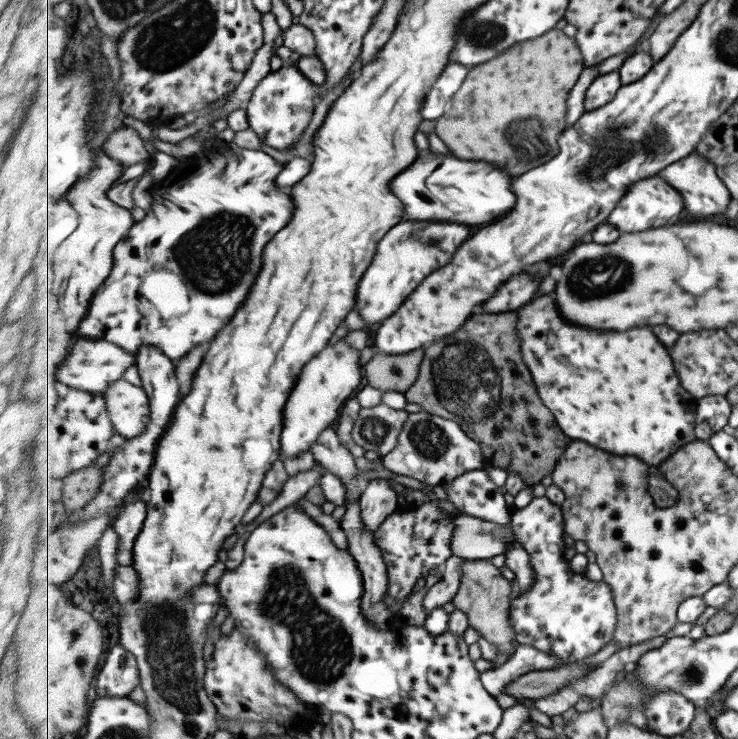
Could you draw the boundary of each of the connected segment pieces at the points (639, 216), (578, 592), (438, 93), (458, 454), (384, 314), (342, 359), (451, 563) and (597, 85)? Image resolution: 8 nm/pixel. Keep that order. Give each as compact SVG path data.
M655 176L655 178L640 180L637 184L633 184L629 194L621 202L621 208L617 208L613 216L609 216L609 222L617 226L621 232L643 232L649 228L659 228L669 224L671 218L679 216L683 210L685 210L685 204L679 190L675 190L665 178Z
M546 496L534 497L526 507L513 511L511 527L516 540L531 555L536 581L533 589L513 600L510 610L520 645L531 645L569 665L597 654L610 644L619 617L613 589L605 579L595 581L586 573L576 573L571 560L565 558L564 526L564 509Z
M449 63L448 67L441 73L440 78L432 86L426 96L425 120L437 120L445 114L447 104L453 100L453 96L457 94L457 90L461 88L463 80L467 78L469 68L463 64Z
M420 410L410 414L397 446L381 459L382 464L395 474L413 477L431 487L451 482L467 471L486 468L481 445L473 440L458 422Z
M411 220L401 222L397 228L381 240L381 248L377 250L377 260L373 260L373 268L361 280L361 290L358 290L356 307L360 308L366 327L381 324L395 312L399 311L409 295L424 283L435 270L447 266L459 246L470 238L471 228L463 224L447 224L447 222L425 222Z
M342 338L334 344L328 344L301 371L300 378L284 410L284 432L282 433L282 453L284 457L296 459L305 450L317 442L321 432L336 425L345 402L352 398L355 390L361 386L361 352L351 348Z
M455 555L446 560L446 569L442 578L428 590L424 598L424 607L428 614L443 606L443 604L452 602L456 592L460 589L462 579L460 566L463 561L467 561L467 559Z
M611 71L604 75L599 75L586 92L584 105L588 111L596 111L612 102L617 91L624 85L620 77L620 71Z

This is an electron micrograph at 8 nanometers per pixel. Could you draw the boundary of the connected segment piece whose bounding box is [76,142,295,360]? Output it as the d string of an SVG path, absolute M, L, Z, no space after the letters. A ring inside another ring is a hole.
M233 142L225 144L225 149L204 151L200 156L188 158L188 161L189 164L185 164L184 172L181 172L181 175L177 176L176 179L173 180L173 176L169 176L169 180L161 180L161 184L157 184L157 187L153 190L153 208L142 221L137 221L132 226L132 230L116 246L112 275L99 290L96 290L87 316L77 327L77 338L105 340L124 348L127 352L134 353L135 356L140 354L142 346L154 346L169 358L178 360L197 345L205 344L205 342L211 343L216 338L217 333L226 326L227 322L230 322L229 318L235 316L237 308L245 302L257 274L261 272L265 247L268 246L268 242L275 234L288 226L295 213L293 197L287 192L283 192L276 185L276 179L283 172L284 166L279 164L277 160L273 160L265 152L241 148Z

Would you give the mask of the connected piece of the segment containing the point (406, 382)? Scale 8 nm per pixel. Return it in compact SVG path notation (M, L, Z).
M424 348L408 352L406 355L388 355L375 351L373 358L366 363L368 384L384 393L390 390L406 393L420 378L420 368L424 362Z

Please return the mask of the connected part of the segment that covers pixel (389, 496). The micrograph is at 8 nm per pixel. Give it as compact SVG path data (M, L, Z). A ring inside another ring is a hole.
M372 479L366 489L362 492L360 505L362 508L362 519L366 526L364 529L375 532L385 520L387 520L399 507L399 498L397 498L395 488L391 486L389 479Z

